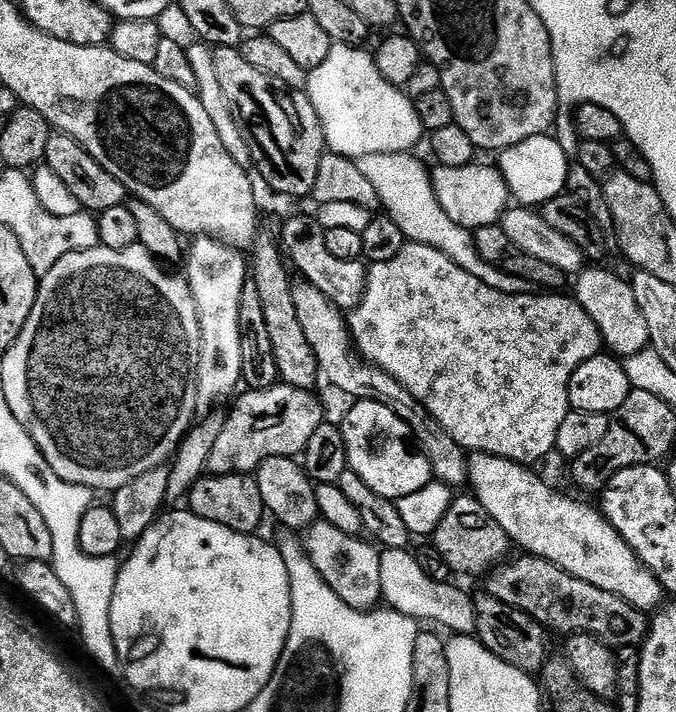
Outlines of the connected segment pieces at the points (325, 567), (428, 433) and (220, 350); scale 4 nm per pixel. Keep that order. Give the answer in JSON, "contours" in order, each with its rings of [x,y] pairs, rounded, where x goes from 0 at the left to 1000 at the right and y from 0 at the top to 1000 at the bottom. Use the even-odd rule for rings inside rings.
{"contours":[[[[484,733],[463,736],[454,743],[453,753],[456,753],[456,767],[453,765],[456,787],[488,823],[488,829],[494,829],[494,834],[500,834],[500,840],[512,846],[512,851],[533,854],[544,851],[538,848],[564,847],[559,787],[556,781],[550,782],[549,763],[531,764],[527,756],[518,756],[516,749]]],[[[454,396],[433,397],[432,407],[435,431],[447,458],[456,468],[457,486],[463,489],[467,499],[478,532],[485,532],[500,549],[521,556],[522,563],[562,562],[571,570],[577,570],[577,576],[583,576],[583,581],[589,581],[589,587],[595,587],[609,600],[609,610],[621,626],[621,633],[630,638],[630,643],[636,649],[641,670],[649,678],[670,688],[679,688],[685,680],[688,684],[694,678],[694,642],[683,625],[670,615],[667,605],[655,601],[642,586],[635,584],[633,577],[617,567],[615,560],[575,522],[541,508],[527,511],[524,479],[512,459],[510,445],[504,435],[485,421],[482,413],[476,413],[475,407]],[[521,494],[524,501],[521,501]]],[[[297,329],[283,341],[284,350],[280,347],[275,354],[275,392],[290,426],[296,454],[290,570],[291,574],[302,576],[317,572],[324,562],[334,560],[337,555],[342,558],[351,549],[348,545],[355,545],[358,539],[359,469],[354,435],[358,430],[359,404],[370,393],[370,371],[367,365],[355,371],[355,365],[343,360],[343,346],[312,330]]]]}

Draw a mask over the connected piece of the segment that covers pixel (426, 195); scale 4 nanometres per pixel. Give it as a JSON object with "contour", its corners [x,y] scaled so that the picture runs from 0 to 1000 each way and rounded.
{"contour":[[[556,218],[527,226],[530,239],[546,251],[553,267],[559,267],[562,285],[574,295],[578,310],[596,323],[599,333],[608,341],[630,343],[683,374],[691,383],[698,385],[726,406],[760,417],[791,414],[796,407],[788,393],[763,389],[744,382],[737,375],[716,367],[704,347],[703,333],[691,320],[679,316],[663,303],[648,284],[645,264],[639,258],[638,243],[629,233],[609,223],[608,218]]]}

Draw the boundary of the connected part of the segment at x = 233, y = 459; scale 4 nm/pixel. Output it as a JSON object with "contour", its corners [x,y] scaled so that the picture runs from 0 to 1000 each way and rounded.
{"contour":[[[419,537],[404,545],[362,549],[362,556],[348,558],[349,569],[337,584],[336,593],[327,600],[321,618],[311,633],[306,662],[317,669],[359,669],[377,664],[388,649],[399,643],[438,643],[454,631],[459,615],[464,615],[464,604],[481,594],[479,573],[466,562],[463,552],[453,546],[432,545]]]}

